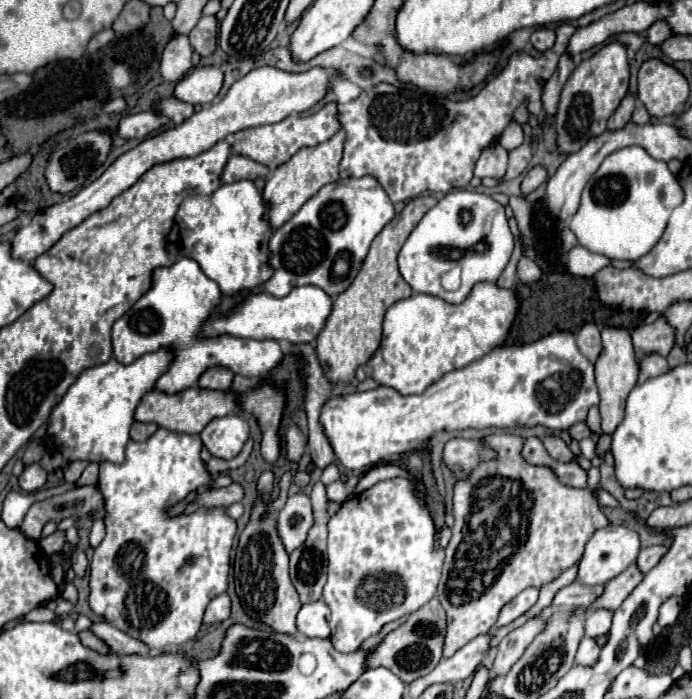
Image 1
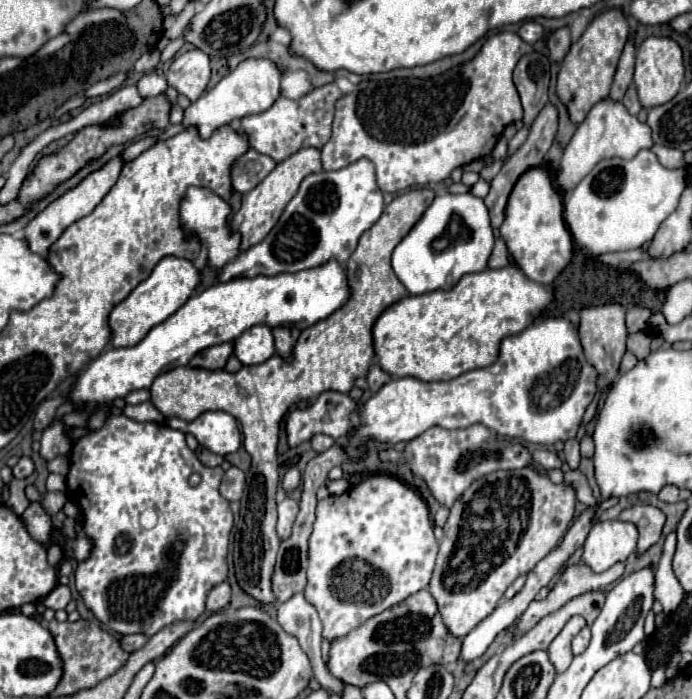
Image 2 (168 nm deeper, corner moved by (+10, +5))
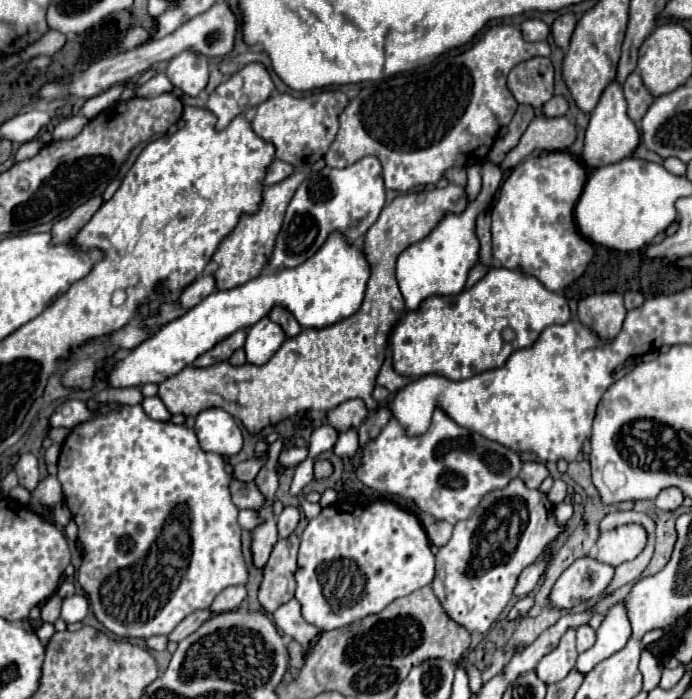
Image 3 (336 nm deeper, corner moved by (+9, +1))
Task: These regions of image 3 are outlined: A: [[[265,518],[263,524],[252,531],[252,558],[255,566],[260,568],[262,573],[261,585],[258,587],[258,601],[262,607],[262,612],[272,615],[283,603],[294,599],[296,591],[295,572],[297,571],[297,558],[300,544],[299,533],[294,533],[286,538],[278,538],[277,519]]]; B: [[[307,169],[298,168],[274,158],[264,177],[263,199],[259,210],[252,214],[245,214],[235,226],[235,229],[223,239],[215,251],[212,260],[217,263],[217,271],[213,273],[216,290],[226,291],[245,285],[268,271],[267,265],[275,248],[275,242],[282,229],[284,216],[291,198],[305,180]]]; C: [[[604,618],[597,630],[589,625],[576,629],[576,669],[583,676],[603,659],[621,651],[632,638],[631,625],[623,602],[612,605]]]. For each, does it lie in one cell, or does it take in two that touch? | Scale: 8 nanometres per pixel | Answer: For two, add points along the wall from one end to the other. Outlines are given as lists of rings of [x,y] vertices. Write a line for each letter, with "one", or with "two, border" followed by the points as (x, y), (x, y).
A: two, border (278, 538), (272, 545), (272, 549), (262, 569)
B: two, border (297, 169), (283, 180), (264, 187)
C: two, border (596, 630), (595, 640), (592, 645), (578, 654)

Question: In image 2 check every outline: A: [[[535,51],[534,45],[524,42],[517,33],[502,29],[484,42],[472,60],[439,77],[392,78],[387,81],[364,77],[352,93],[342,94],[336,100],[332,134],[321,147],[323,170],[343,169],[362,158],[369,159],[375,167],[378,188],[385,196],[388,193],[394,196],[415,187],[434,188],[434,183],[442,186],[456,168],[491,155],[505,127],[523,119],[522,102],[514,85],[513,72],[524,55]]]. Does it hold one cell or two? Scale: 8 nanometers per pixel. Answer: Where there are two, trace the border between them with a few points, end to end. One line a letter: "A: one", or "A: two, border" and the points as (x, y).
A: one

